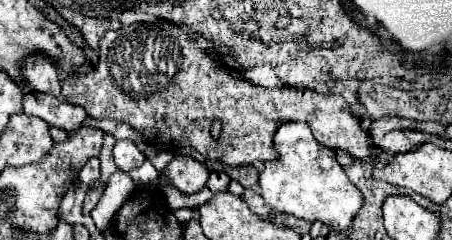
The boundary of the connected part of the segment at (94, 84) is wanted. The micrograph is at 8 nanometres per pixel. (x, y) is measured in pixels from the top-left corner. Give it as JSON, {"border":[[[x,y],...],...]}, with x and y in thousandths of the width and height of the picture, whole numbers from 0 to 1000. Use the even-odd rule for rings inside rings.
{"border":[[[296,96],[274,104],[261,129],[243,121],[221,163],[217,263],[190,313],[164,313],[137,338],[137,396],[150,429],[186,446],[199,488],[212,496],[252,496],[283,513],[292,538],[314,554],[332,604],[412,604],[429,613],[465,671],[487,671],[509,696],[553,688],[562,671],[602,671],[611,663],[602,629],[602,546],[615,504],[673,504],[686,521],[695,571],[730,621],[761,621],[779,654],[819,671],[819,571],[796,529],[796,496],[774,471],[774,446],[752,396],[699,388],[686,371],[664,371],[664,388],[646,388],[646,371],[588,371],[558,354],[531,304],[509,296],[509,279],[487,246],[473,179],[451,163],[447,146],[429,146],[416,113],[389,96]],[[487,504],[491,546],[487,571],[469,571],[469,521]]]}

